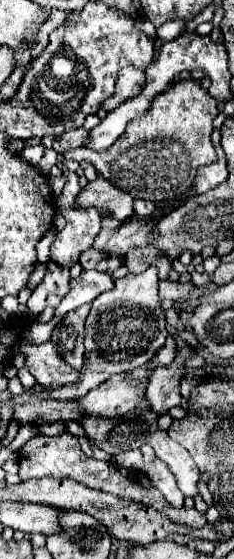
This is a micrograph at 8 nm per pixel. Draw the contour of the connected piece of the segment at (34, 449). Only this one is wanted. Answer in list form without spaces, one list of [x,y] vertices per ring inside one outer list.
[[[62,432],[58,436],[44,436],[38,434],[34,438],[30,438],[20,450],[18,450],[18,464],[20,464],[20,478],[22,480],[30,480],[30,478],[42,478],[42,476],[54,476],[54,478],[72,478],[76,482],[82,482],[86,486],[92,486],[96,490],[102,492],[112,492],[118,494],[120,488],[120,496],[126,496],[130,500],[136,500],[140,504],[148,504],[152,508],[156,508],[158,512],[164,512],[168,505],[166,498],[160,494],[160,490],[156,490],[150,482],[148,476],[142,474],[140,470],[128,470],[122,468],[118,464],[110,464],[110,462],[98,462],[94,458],[88,458],[78,444],[78,438],[72,436],[70,432]]]

